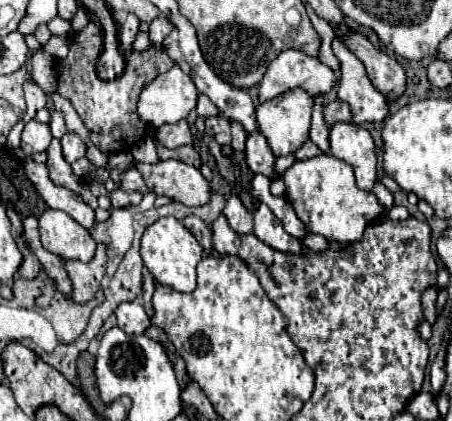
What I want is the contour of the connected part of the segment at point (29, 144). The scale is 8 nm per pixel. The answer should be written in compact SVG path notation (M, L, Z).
M30 120L24 126L22 132L22 150L26 156L38 154L38 152L46 152L50 146L52 134L50 134L50 126L48 124L40 124L36 120Z

